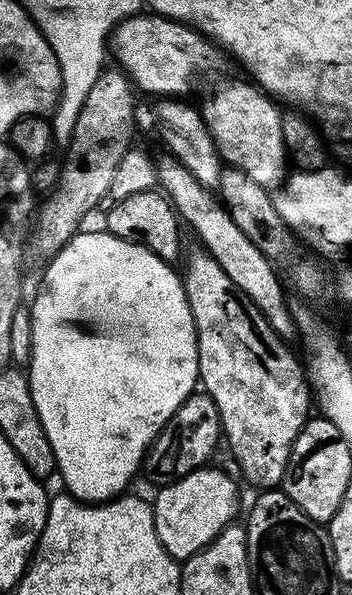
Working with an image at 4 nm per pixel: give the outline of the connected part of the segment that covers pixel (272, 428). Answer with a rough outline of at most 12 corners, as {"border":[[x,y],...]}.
{"border":[[212,255],[182,278],[199,382],[245,481],[279,488],[309,378]]}

